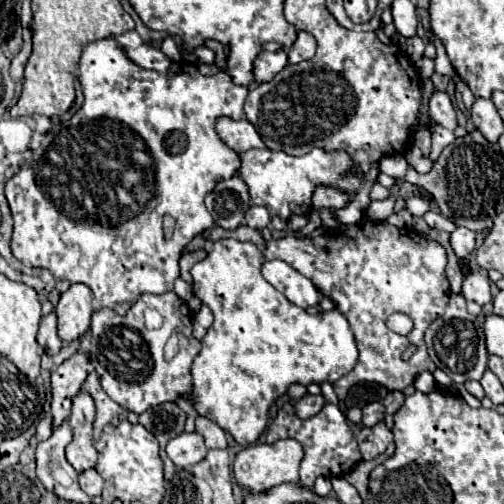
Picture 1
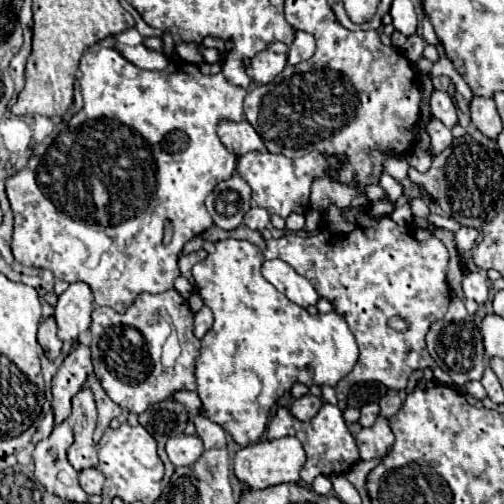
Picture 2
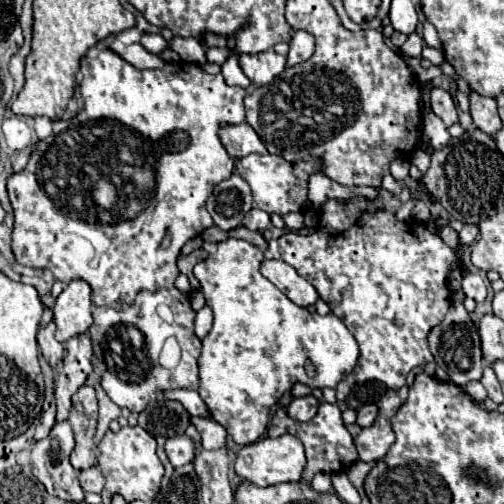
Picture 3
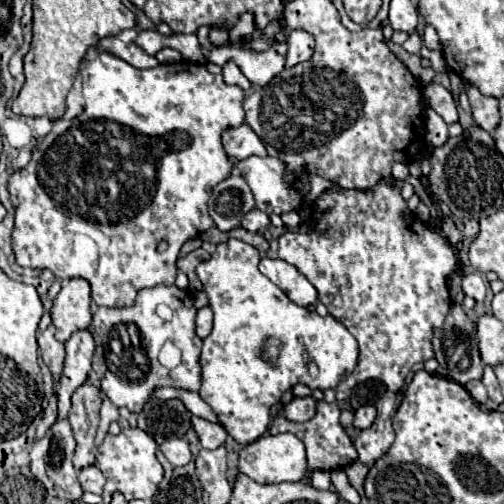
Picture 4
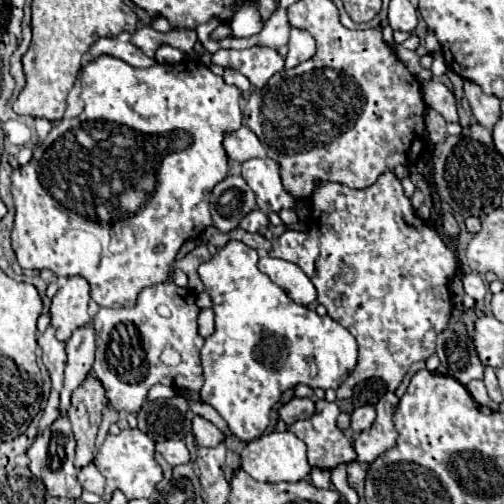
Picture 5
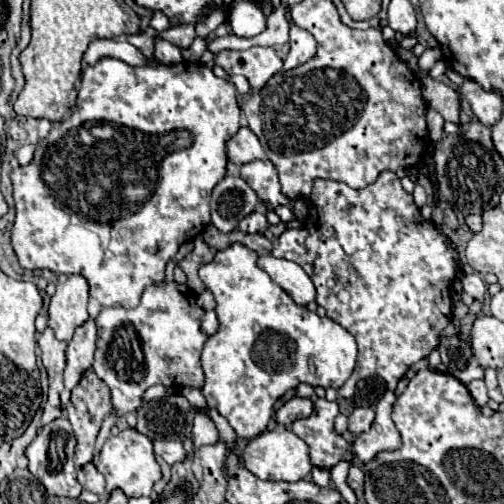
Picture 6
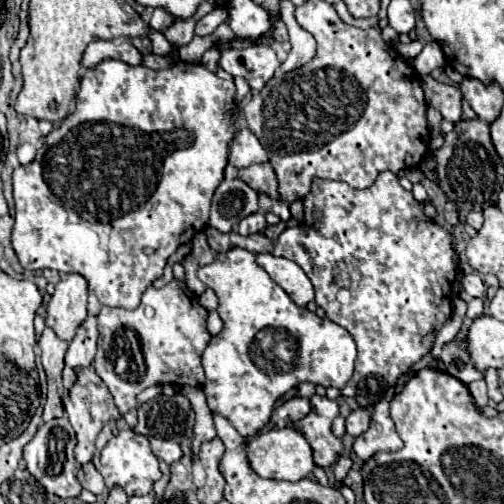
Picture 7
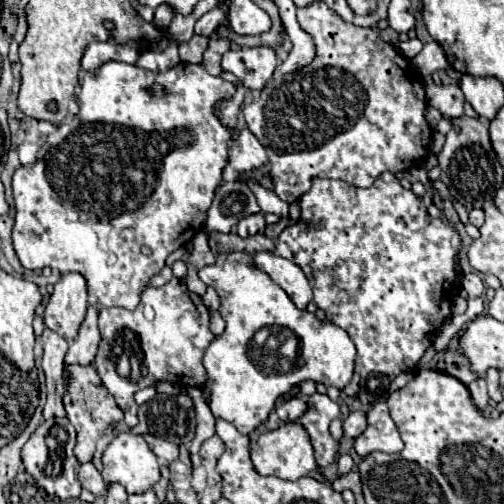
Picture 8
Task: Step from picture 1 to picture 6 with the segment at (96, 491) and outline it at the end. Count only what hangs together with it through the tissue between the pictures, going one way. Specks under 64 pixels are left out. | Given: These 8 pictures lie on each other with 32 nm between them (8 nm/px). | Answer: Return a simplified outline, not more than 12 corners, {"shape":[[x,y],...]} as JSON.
{"shape":[[94,464],[78,472],[82,488],[102,496],[104,476]]}

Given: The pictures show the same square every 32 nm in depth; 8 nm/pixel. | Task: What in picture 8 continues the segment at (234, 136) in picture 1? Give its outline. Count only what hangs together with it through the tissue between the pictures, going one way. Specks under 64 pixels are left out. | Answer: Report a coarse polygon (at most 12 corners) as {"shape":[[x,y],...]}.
{"shape":[[248,128],[230,146],[238,172],[268,164],[264,146]]}

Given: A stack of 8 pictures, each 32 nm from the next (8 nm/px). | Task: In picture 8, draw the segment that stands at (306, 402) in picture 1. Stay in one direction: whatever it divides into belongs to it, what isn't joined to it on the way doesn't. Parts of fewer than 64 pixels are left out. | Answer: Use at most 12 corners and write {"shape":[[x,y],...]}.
{"shape":[[296,396],[270,414],[268,428],[296,422],[308,410]]}

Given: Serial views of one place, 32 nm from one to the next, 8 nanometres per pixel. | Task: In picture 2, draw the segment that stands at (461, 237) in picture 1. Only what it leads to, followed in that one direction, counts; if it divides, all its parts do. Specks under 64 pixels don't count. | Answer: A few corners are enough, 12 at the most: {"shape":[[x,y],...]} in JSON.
{"shape":[[472,228],[454,232],[460,256],[474,248],[478,232]]}

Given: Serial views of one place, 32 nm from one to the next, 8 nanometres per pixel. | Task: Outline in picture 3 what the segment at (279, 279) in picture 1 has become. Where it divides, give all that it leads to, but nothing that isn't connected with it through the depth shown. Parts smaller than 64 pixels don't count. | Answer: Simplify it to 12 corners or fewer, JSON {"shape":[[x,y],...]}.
{"shape":[[284,260],[260,266],[280,292],[298,306],[318,300],[316,288]]}

